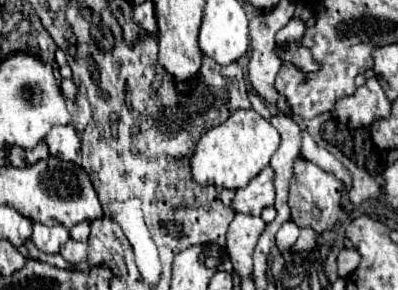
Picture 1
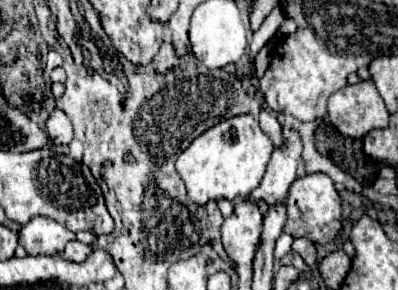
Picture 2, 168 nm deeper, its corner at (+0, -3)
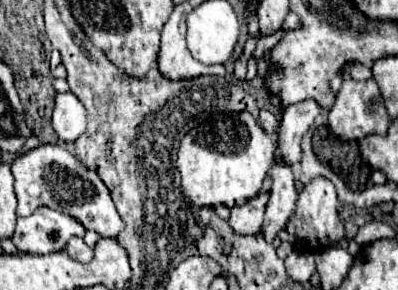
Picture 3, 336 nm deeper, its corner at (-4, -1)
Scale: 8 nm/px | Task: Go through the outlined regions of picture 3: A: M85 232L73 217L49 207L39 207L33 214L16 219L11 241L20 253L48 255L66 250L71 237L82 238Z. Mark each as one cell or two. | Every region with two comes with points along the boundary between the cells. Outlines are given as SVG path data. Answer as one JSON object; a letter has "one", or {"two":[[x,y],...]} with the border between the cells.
{"A":"one"}

